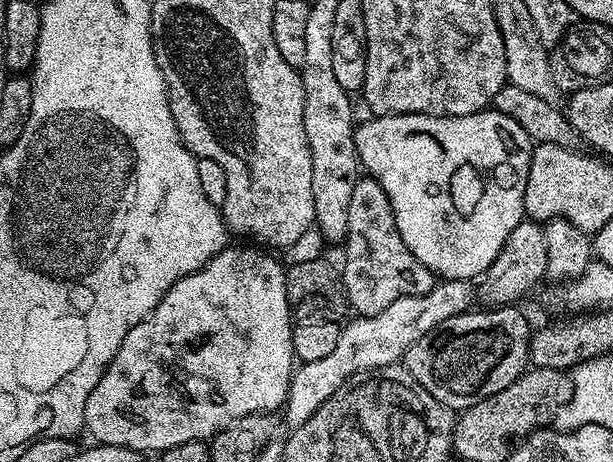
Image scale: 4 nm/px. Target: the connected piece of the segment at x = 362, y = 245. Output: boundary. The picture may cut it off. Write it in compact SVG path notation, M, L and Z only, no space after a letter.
M364 176L353 187L353 196L349 198L349 223L347 224L347 258L341 264L343 287L347 290L347 303L361 317L372 317L389 303L409 295L425 295L437 283L435 274L430 273L419 262L417 255L405 247L401 231L393 219L393 207L389 195L381 191L381 183L372 177Z

